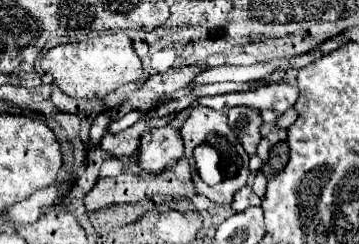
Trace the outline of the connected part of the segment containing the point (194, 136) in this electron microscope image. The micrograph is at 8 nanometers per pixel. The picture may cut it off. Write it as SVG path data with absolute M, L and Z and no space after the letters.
M196 105L190 113L190 117L186 119L186 123L182 125L182 139L184 139L184 147L186 147L186 159L190 163L194 163L194 157L192 157L192 151L194 151L194 143L208 143L212 145L218 155L220 155L220 171L222 171L222 181L214 187L208 187L196 173L196 169L192 169L192 179L194 179L194 185L196 185L196 191L206 195L212 203L230 203L230 199L234 197L234 193L238 189L242 189L246 183L248 183L248 177L250 177L250 169L248 169L248 155L244 151L244 147L240 145L238 137L230 131L228 127L228 121L226 121L226 115L220 113L220 111L214 111L214 109L208 109L208 107L202 107L202 105Z

